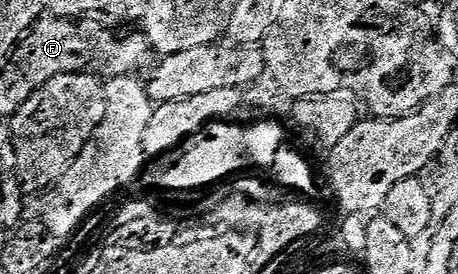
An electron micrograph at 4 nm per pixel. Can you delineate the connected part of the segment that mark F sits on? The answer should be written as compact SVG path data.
M43 17L26 32L28 36L28 69L30 79L38 79L41 87L52 77L61 75L92 75L95 77L129 76L137 72L136 69L146 59L147 44L143 36L130 35L127 39L121 39L114 31L109 31L98 21L79 21L77 18Z

